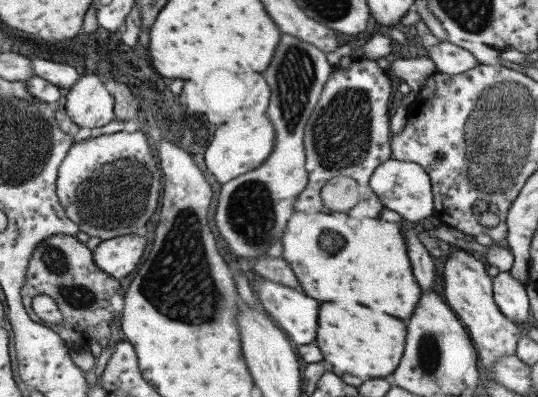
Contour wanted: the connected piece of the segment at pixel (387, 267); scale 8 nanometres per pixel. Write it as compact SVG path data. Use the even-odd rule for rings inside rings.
M298 211L287 224L287 230L281 238L283 258L294 268L301 288L308 296L323 302L352 302L358 312L374 312L374 308L384 308L384 312L400 318L410 318L416 310L418 300L422 299L419 280L414 278L412 258L406 248L407 237L403 235L402 224L388 222L380 217L354 217L345 212L309 213Z

